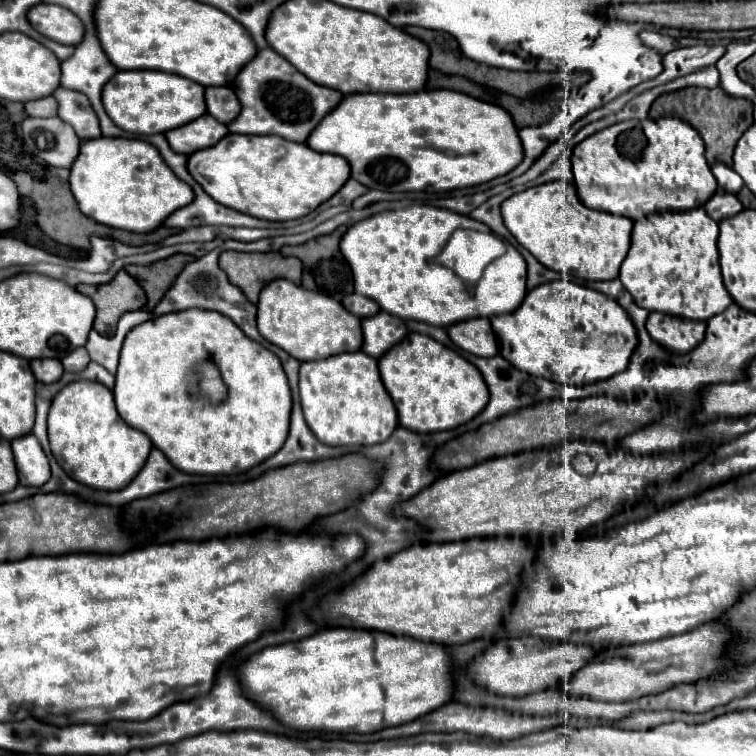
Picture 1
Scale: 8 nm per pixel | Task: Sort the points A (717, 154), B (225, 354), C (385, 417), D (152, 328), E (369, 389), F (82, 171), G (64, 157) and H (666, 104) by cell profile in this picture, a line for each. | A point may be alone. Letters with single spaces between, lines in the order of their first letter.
A H
B D
C E
F
G

